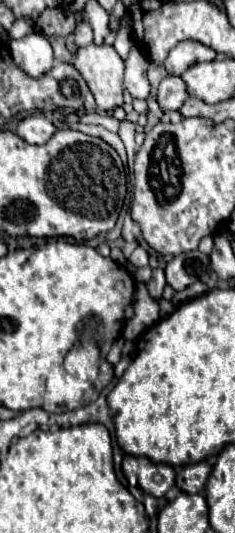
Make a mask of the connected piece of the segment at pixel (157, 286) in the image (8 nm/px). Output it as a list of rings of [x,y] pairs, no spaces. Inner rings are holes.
[[[160,268],[152,270],[152,280],[150,280],[150,284],[148,284],[148,290],[150,290],[152,298],[158,299],[162,297],[164,284],[166,284],[166,280],[164,280],[164,272],[162,272]]]

